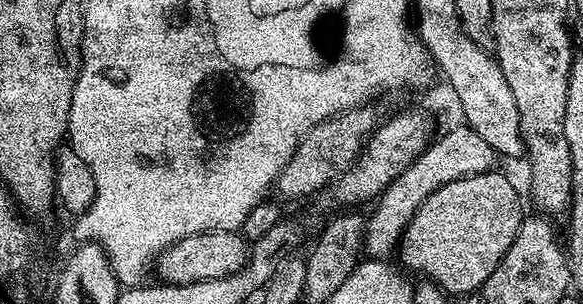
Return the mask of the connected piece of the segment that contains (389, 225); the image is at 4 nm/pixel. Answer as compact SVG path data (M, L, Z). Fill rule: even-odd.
M467 124L454 126L443 131L444 135L440 139L437 137L423 152L417 156L407 168L405 168L397 178L389 184L389 186L380 193L379 198L375 199L374 207L376 211L371 215L367 215L364 224L364 241L362 250L369 259L384 260L389 256L395 255L400 245L400 238L404 235L410 220L414 216L414 212L418 212L418 208L426 201L426 199L438 188L442 188L446 184L450 184L459 178L469 178L475 174L486 174L493 169L492 166L498 161L498 155L492 150L490 144L486 144L486 140L474 131Z

